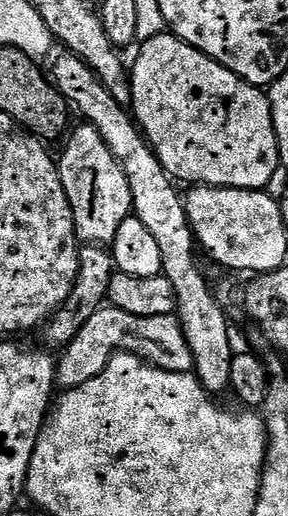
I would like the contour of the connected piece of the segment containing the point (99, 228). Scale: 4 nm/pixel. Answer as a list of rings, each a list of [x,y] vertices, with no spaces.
[[[81,126],[75,131],[73,128],[65,140],[62,159],[60,155],[57,160],[58,176],[62,178],[64,193],[70,202],[74,231],[79,240],[86,245],[110,245],[116,237],[116,229],[131,218],[134,209],[132,189],[128,189],[128,177],[124,177],[118,159],[112,157],[112,149],[104,145],[104,137],[100,137],[95,127]]]

